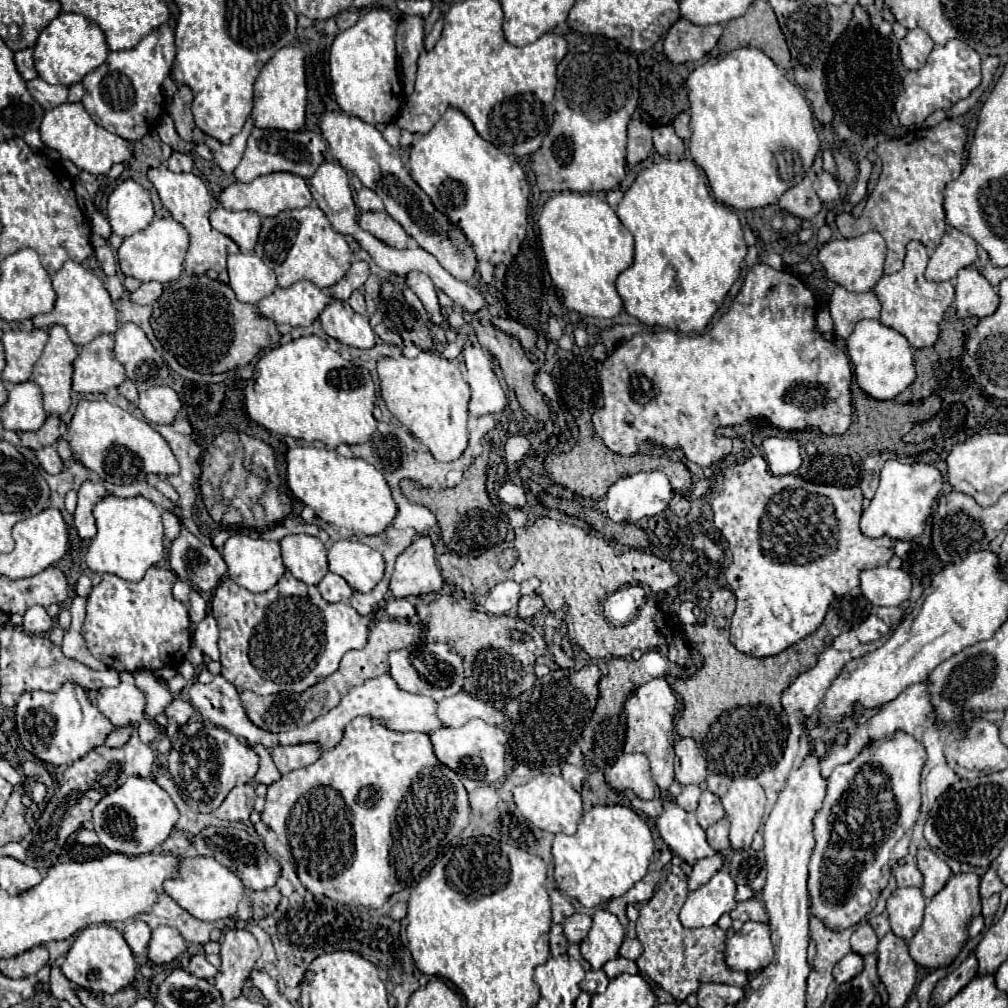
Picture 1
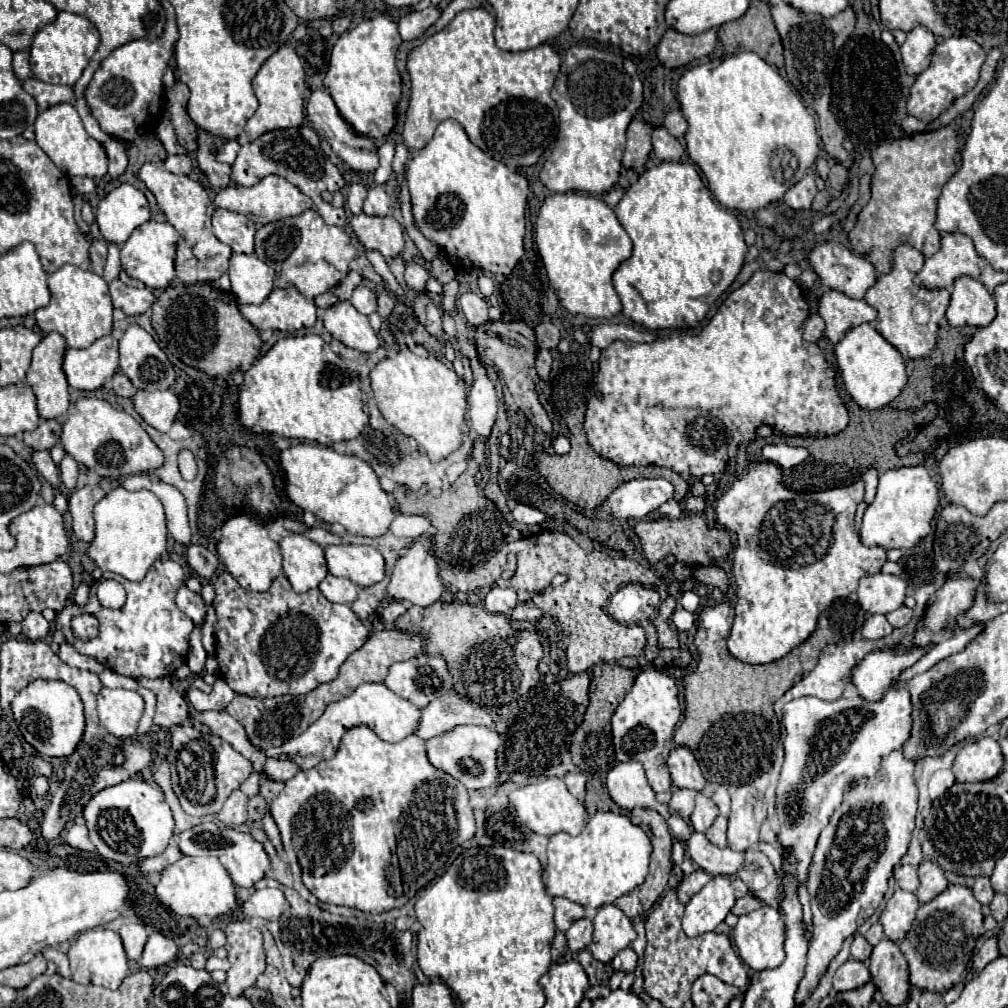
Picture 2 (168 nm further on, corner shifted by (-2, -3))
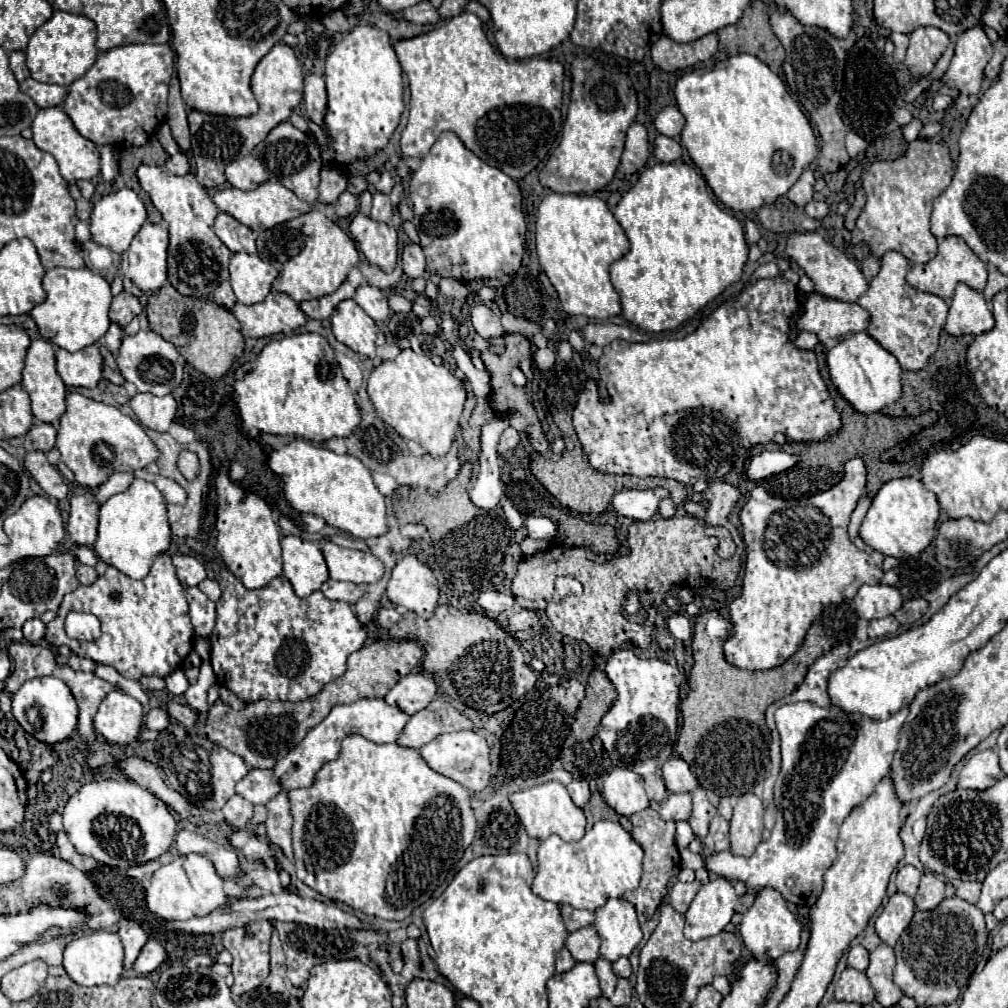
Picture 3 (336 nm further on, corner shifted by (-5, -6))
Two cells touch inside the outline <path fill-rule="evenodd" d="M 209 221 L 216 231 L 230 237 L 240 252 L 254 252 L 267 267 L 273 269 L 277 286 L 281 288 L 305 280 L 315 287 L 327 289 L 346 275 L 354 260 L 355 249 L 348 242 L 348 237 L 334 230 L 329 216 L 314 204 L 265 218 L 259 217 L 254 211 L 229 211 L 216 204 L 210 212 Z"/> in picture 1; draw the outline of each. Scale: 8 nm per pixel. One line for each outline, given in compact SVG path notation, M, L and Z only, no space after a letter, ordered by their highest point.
M218 204L214 205L209 216L210 225L230 237L240 252L254 252L261 228L261 217L254 211L229 211Z
M317 205L282 211L275 217L261 218L261 228L254 253L273 269L277 286L290 287L297 281L310 281L315 287L327 289L338 283L354 260L354 247L348 237L334 230L329 216Z

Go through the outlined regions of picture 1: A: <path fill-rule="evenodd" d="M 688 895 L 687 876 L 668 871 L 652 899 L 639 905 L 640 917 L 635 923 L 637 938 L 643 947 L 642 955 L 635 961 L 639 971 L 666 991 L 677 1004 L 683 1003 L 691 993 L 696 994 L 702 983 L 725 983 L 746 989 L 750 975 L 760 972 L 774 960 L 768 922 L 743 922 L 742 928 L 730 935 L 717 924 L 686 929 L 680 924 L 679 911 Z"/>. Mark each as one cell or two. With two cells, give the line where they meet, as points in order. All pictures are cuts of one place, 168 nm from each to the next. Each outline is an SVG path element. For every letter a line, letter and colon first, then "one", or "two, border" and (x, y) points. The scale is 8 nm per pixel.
A: two, border (728, 934), (724, 945), (725, 962), (736, 970), (744, 970), (749, 975)

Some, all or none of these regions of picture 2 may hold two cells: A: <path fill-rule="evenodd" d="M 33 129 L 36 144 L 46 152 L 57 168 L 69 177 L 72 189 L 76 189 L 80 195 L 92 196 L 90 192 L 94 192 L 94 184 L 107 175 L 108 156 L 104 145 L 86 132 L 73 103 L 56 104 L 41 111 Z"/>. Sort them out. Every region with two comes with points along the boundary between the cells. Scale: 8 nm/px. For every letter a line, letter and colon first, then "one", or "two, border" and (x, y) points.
A: two, border (69, 177), (71, 175), (86, 175), (96, 181)

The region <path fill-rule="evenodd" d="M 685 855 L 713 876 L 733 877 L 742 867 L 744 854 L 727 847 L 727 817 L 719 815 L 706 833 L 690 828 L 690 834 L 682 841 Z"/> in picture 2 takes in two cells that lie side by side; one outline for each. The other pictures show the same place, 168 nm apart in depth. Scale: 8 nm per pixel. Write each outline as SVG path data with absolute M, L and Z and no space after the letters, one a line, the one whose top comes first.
M725 815L717 816L716 821L706 830L706 837L715 846L727 847L727 817Z
M690 828L690 834L682 841L685 855L713 876L733 877L742 867L744 854L731 850L730 847L720 848L708 840L706 833L696 832Z

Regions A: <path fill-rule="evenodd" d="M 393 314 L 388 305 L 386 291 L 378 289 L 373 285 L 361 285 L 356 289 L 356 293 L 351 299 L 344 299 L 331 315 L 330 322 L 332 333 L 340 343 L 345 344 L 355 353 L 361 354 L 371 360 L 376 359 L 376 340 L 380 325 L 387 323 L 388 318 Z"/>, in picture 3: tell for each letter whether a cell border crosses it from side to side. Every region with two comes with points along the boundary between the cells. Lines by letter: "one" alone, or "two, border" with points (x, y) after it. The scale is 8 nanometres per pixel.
A: two, border (353, 298), (366, 312), (379, 323)

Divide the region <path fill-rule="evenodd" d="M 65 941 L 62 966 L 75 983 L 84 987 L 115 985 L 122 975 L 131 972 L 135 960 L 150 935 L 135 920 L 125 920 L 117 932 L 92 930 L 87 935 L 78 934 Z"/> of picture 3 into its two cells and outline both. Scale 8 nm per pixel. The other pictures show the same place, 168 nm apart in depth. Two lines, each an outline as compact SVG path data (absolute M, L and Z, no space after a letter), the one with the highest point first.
M125 920L117 933L124 948L124 970L131 972L137 956L149 940L150 935L135 920Z
M92 930L87 935L78 934L65 941L62 966L75 983L84 987L100 985L115 985L124 970L124 948L117 932L105 930Z

